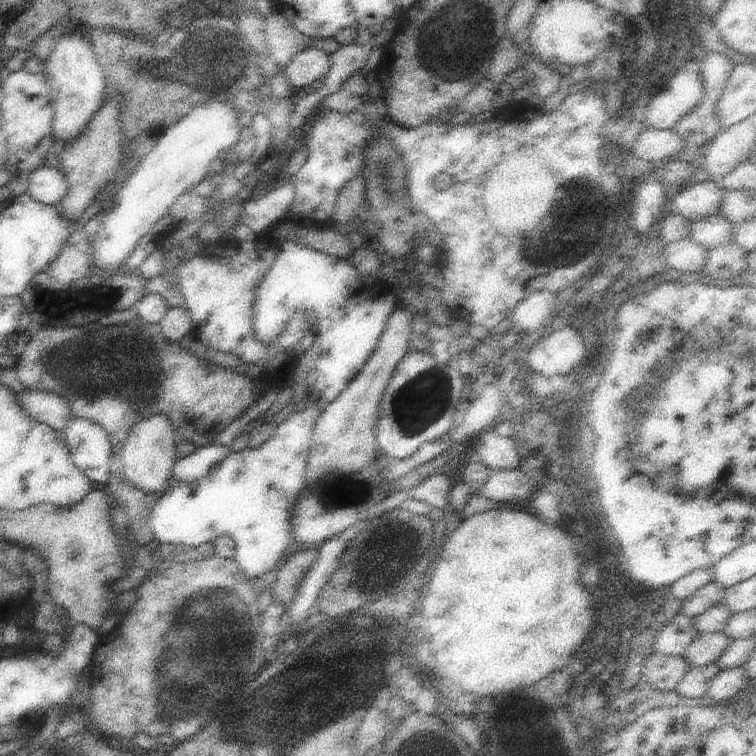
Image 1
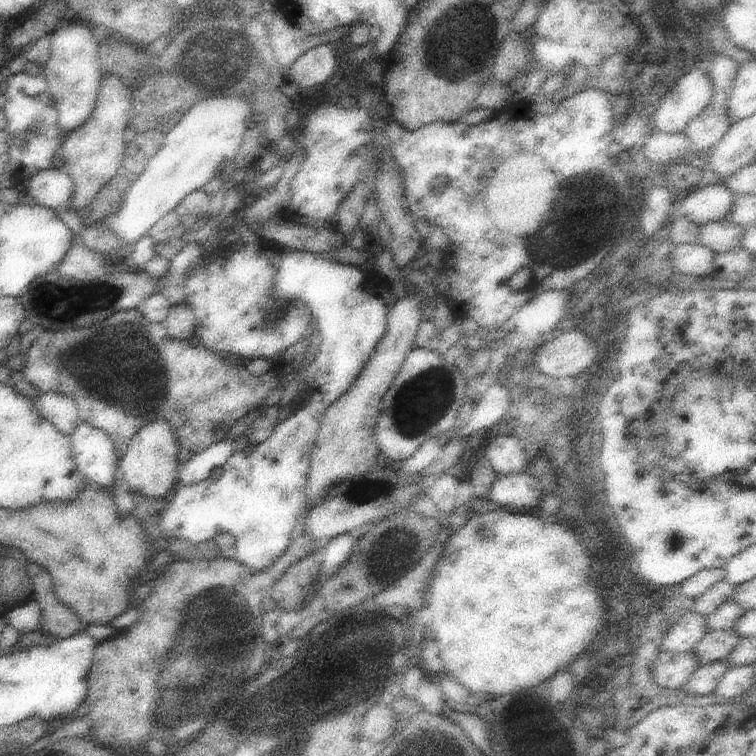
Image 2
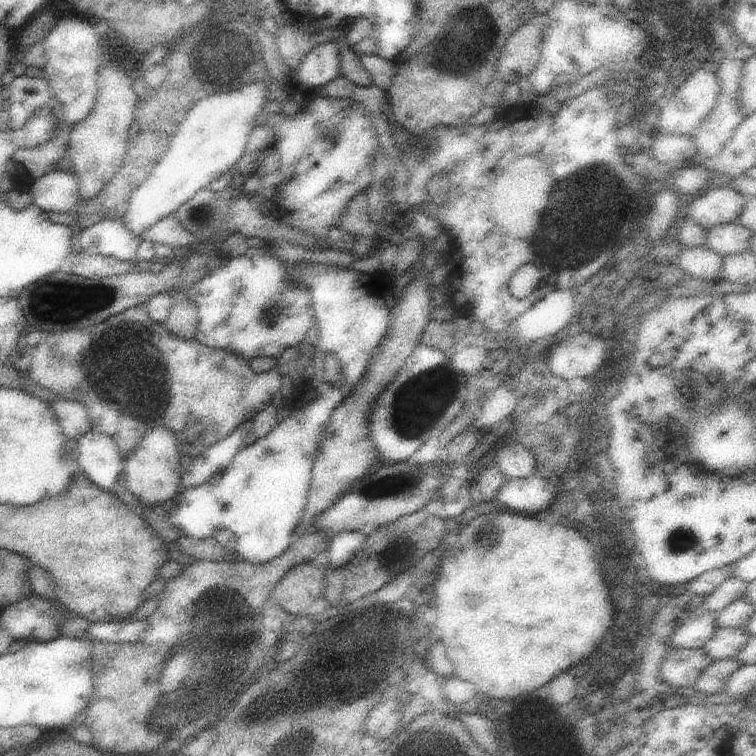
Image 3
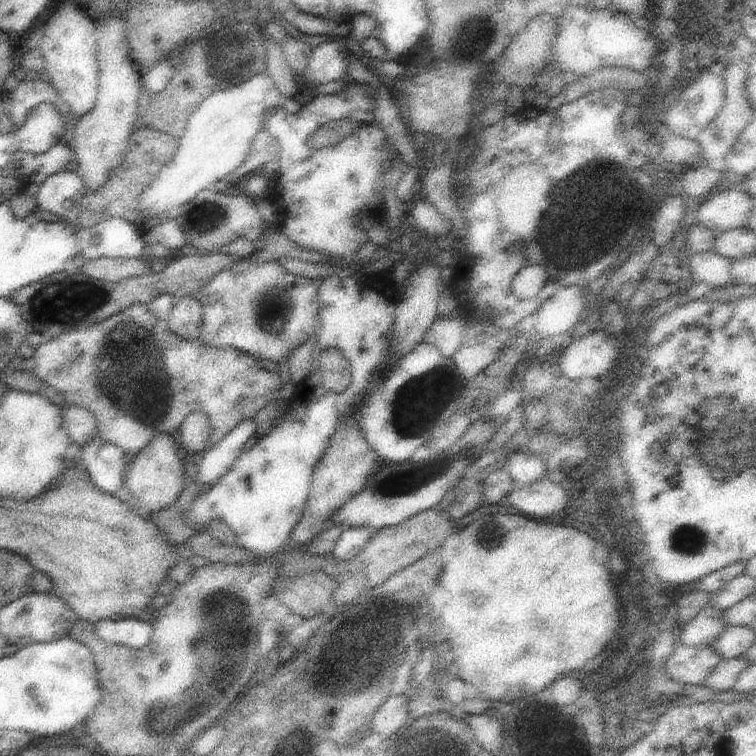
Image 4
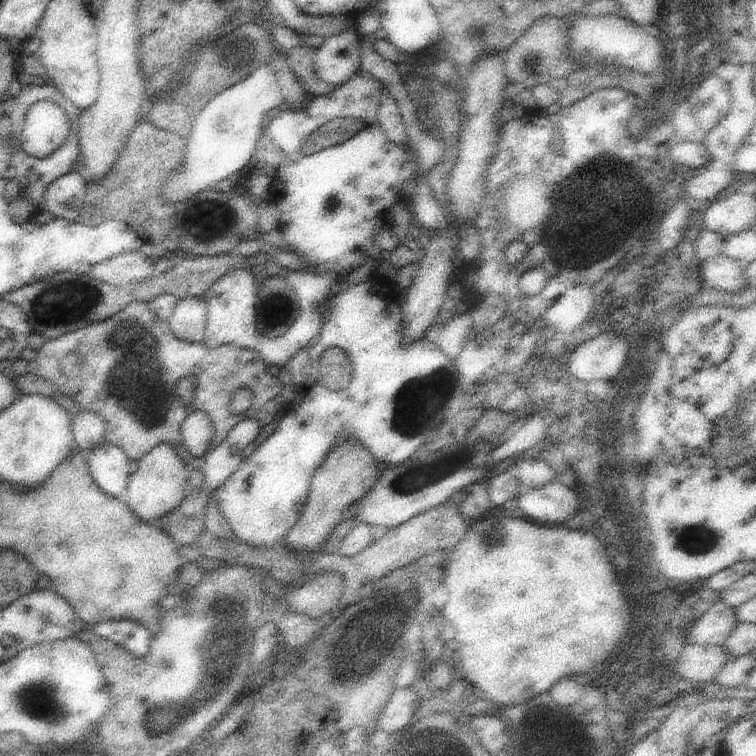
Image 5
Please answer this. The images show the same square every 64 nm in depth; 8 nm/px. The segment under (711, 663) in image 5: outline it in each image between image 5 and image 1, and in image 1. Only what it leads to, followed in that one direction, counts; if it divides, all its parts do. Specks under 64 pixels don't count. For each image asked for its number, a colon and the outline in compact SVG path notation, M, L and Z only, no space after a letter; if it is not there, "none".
1: M649 656L643 666L645 682L659 692L673 692L683 680L685 672L693 668L683 656Z
2: M661 652L655 662L653 676L661 688L679 690L689 682L693 672L699 670L701 666L703 666L703 662L699 660L699 656L695 652L683 652L683 654Z
3: M671 648L661 664L661 676L667 684L679 688L693 688L697 678L705 668L709 668L715 660L707 656L703 648L687 650L687 648Z
4: M679 642L673 656L667 660L665 670L673 680L681 684L701 686L721 660L723 656L713 646L697 648L697 646L683 646Z

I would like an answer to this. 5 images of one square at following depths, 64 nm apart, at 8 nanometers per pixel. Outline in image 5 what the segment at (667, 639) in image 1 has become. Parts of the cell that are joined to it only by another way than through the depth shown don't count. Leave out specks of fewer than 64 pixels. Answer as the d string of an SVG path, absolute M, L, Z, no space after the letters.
M717 602L689 630L687 644L689 646L693 646L693 644L723 646L737 624L739 624L739 618L735 616L735 608L729 606L729 604Z

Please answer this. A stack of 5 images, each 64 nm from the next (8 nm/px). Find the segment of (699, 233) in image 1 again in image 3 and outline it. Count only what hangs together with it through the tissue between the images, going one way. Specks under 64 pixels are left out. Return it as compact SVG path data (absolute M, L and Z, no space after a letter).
M725 224L707 230L707 242L709 242L707 246L723 258L749 252L753 248L751 238L753 232L741 224Z

